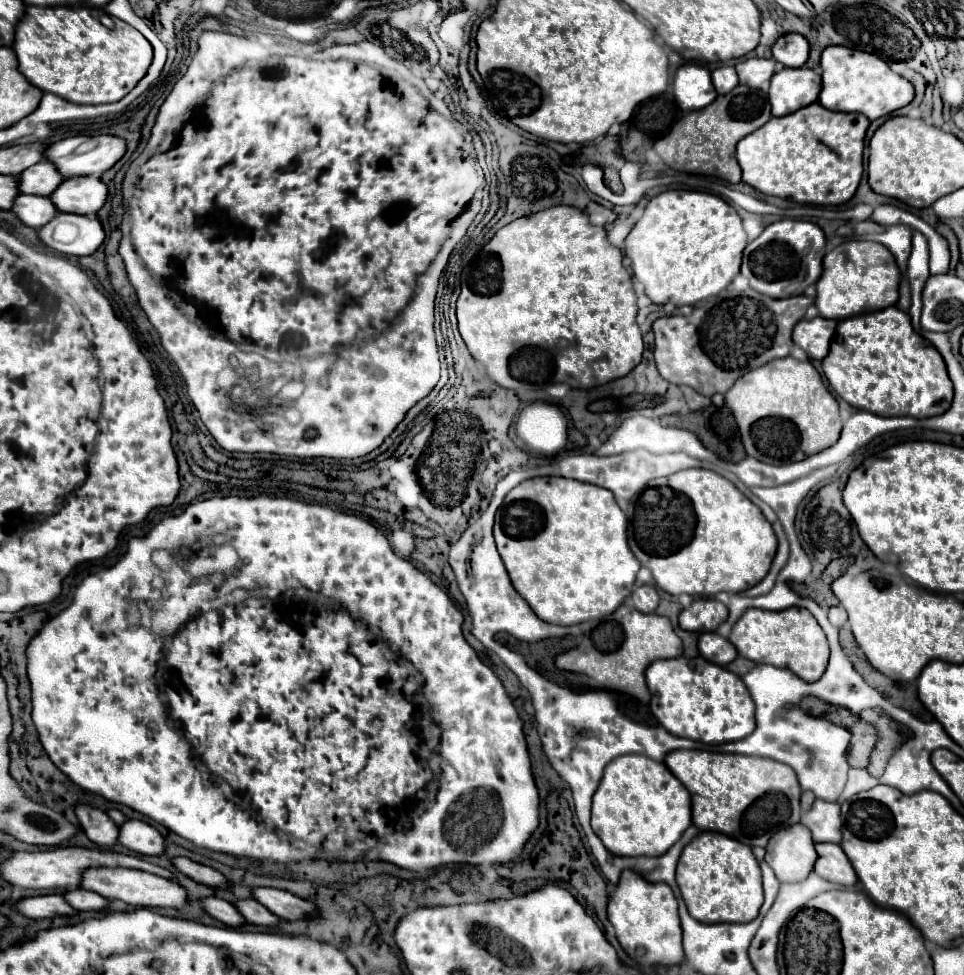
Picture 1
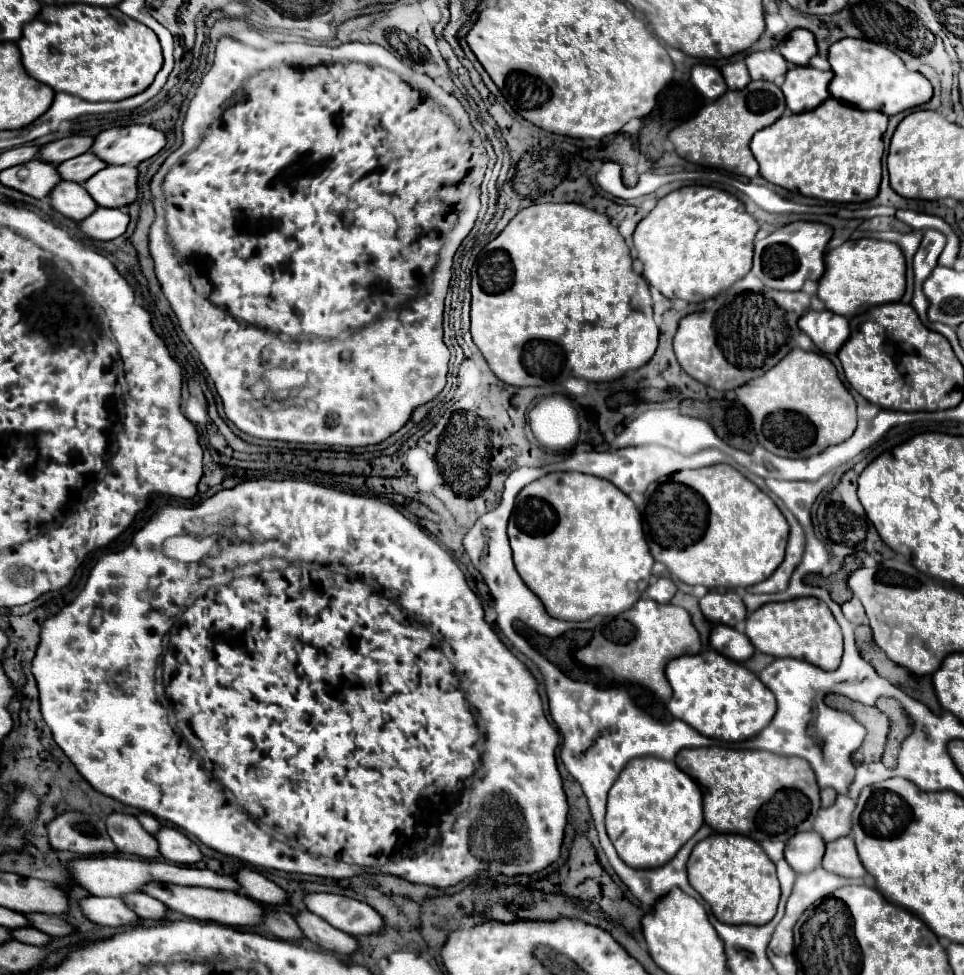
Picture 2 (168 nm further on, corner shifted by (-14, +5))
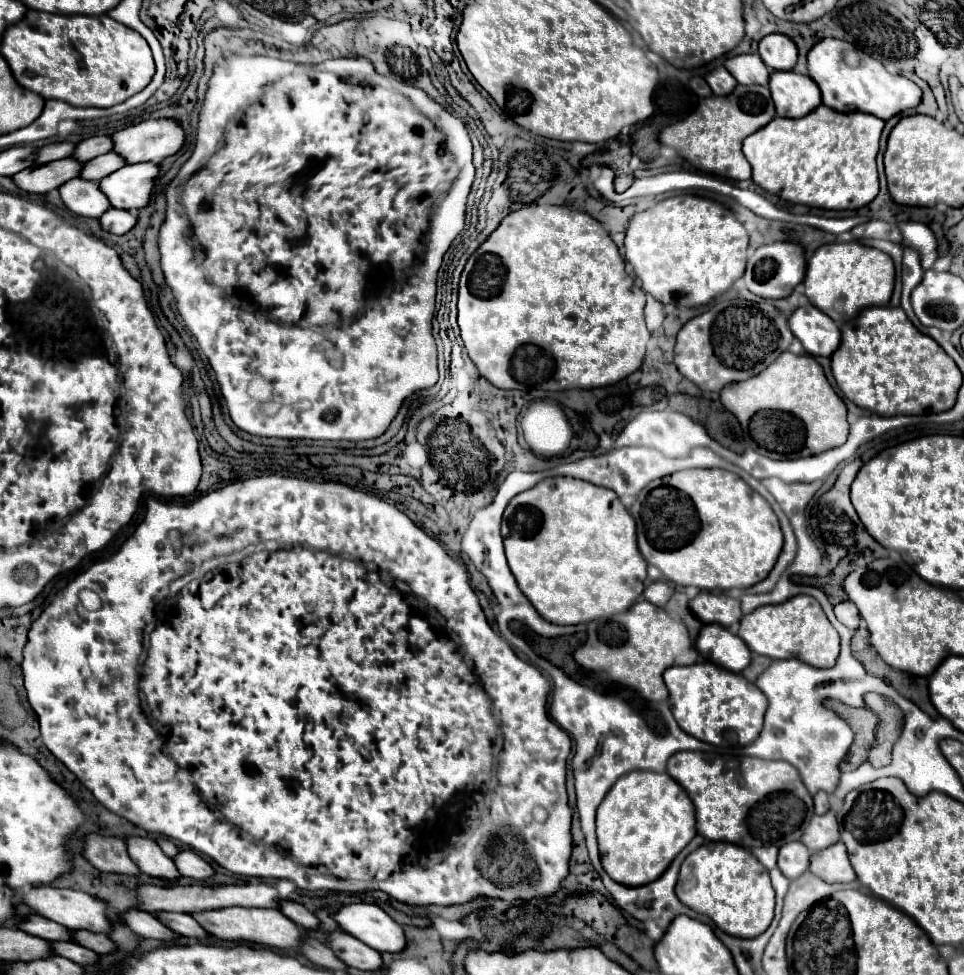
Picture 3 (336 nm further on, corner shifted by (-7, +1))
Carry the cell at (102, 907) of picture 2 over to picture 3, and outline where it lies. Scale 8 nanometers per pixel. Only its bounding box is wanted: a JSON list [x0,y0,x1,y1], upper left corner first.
[123,910,177,942]

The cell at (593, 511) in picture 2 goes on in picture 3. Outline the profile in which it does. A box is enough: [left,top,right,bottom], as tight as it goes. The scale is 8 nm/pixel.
[501,476,647,624]

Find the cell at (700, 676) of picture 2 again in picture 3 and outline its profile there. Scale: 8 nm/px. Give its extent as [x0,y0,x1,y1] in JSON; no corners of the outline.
[663,662,767,746]

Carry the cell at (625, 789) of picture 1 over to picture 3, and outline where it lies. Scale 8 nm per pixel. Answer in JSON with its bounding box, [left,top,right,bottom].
[599,772,695,886]

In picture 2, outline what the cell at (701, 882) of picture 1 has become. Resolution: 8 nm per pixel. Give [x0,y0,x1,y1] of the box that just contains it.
[688,834,780,924]

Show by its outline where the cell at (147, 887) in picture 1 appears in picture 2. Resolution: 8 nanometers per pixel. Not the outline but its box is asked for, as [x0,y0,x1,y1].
[142,882,264,926]

